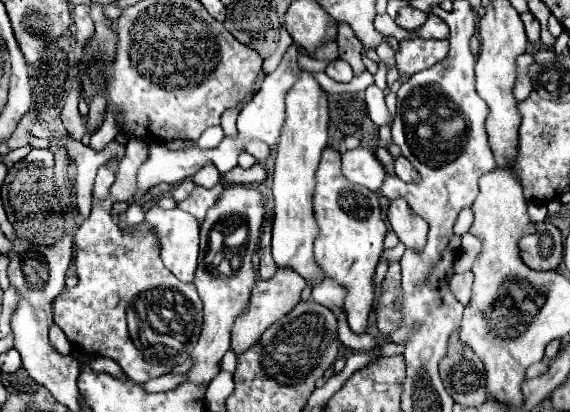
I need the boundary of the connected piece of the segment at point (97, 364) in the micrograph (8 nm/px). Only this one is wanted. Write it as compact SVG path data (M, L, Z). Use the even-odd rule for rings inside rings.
M94 358L92 362L88 362L88 366L92 370L98 370L98 372L108 372L108 374L114 374L114 376L120 376L120 380L126 380L124 372L120 370L120 366L116 366L116 362L108 360L108 358Z

